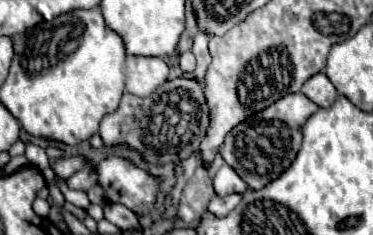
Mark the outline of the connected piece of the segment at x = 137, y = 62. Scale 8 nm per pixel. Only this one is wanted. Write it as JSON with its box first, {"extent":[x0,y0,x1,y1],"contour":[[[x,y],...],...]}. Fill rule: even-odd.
{"extent":[126,57,168,97],"contour":[[[126,57],[126,91],[138,97],[152,95],[168,79],[168,65],[160,57]]]}

